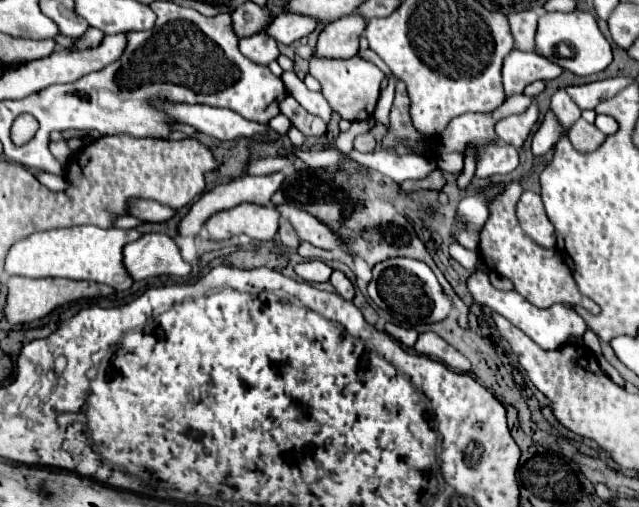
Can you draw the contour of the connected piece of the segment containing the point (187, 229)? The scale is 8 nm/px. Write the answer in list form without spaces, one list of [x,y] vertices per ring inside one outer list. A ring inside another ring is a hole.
[[[271,173],[271,175],[261,176],[241,176],[239,179],[233,179],[233,181],[227,181],[227,183],[218,184],[215,189],[207,191],[205,195],[201,195],[201,199],[197,199],[193,203],[193,207],[189,209],[189,213],[183,217],[181,225],[179,225],[179,235],[181,237],[187,237],[187,235],[199,235],[201,227],[205,225],[205,221],[213,215],[213,213],[219,213],[219,211],[225,211],[225,209],[231,209],[231,207],[237,207],[245,201],[249,203],[259,203],[259,205],[271,205],[271,195],[281,187],[285,179],[285,173]]]

